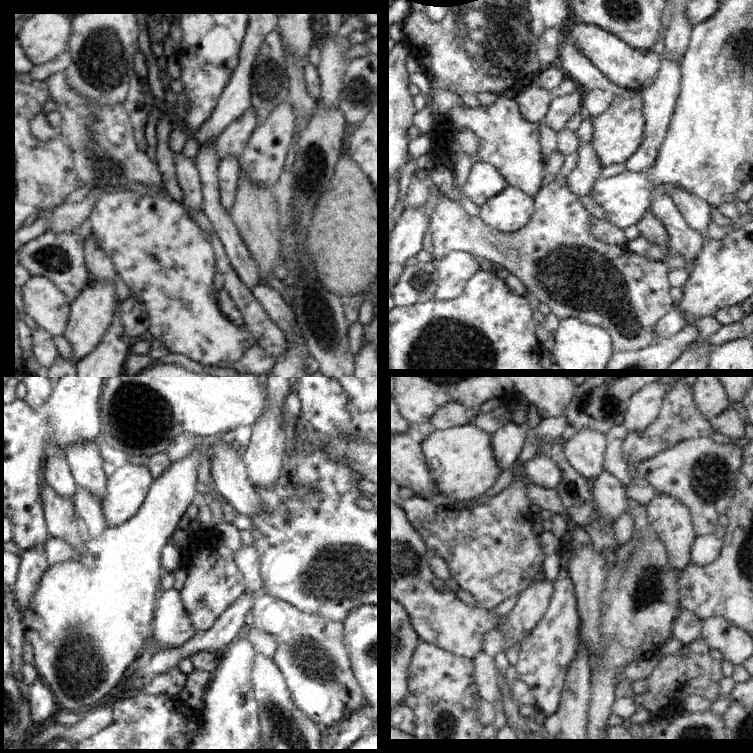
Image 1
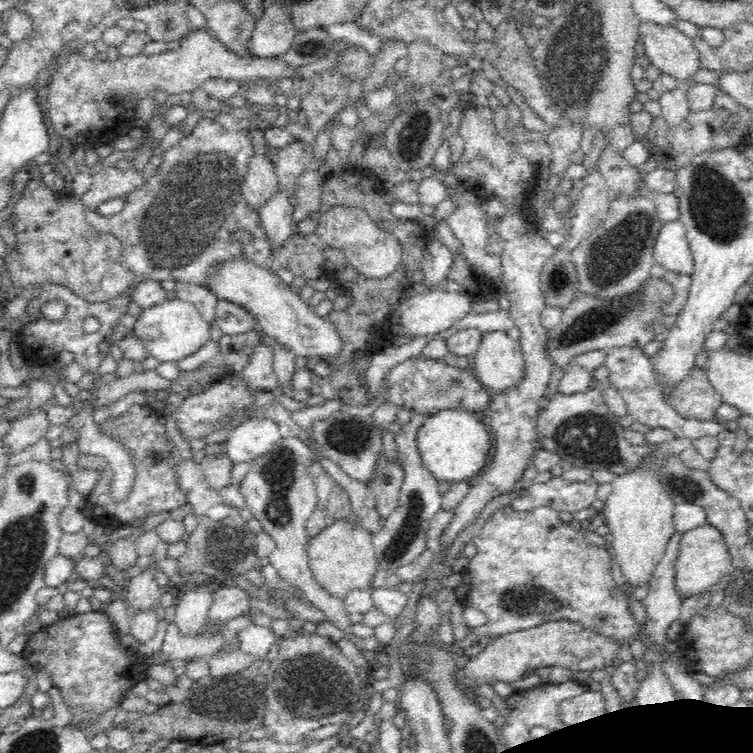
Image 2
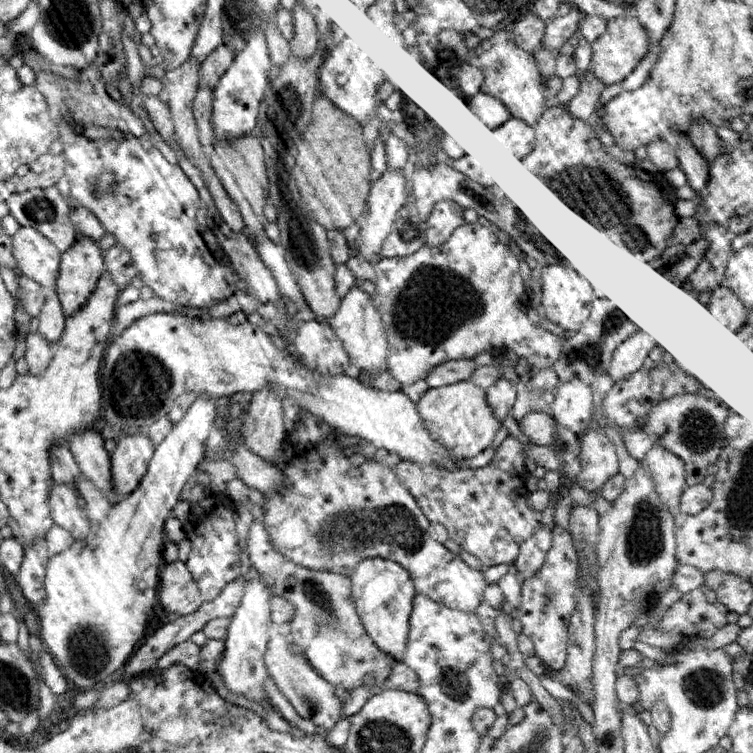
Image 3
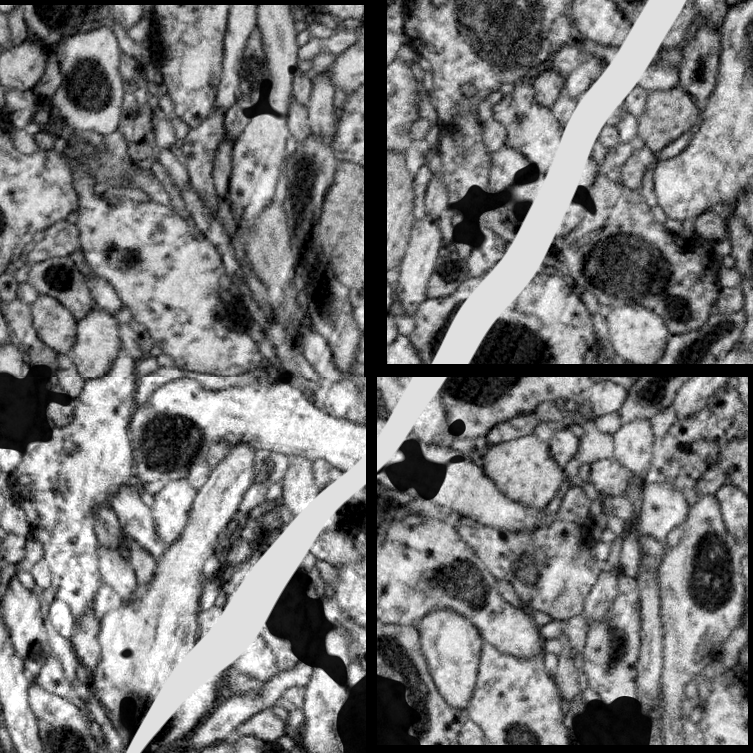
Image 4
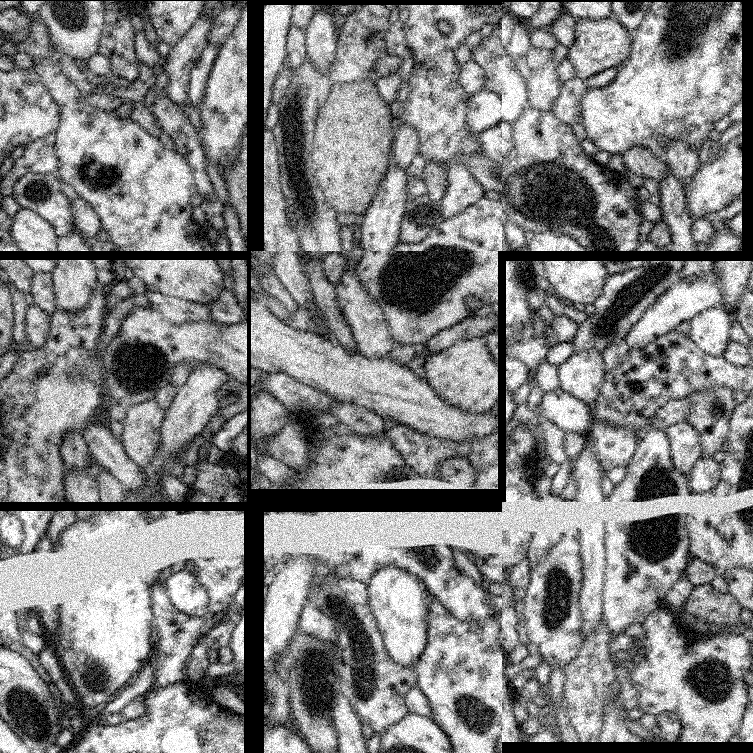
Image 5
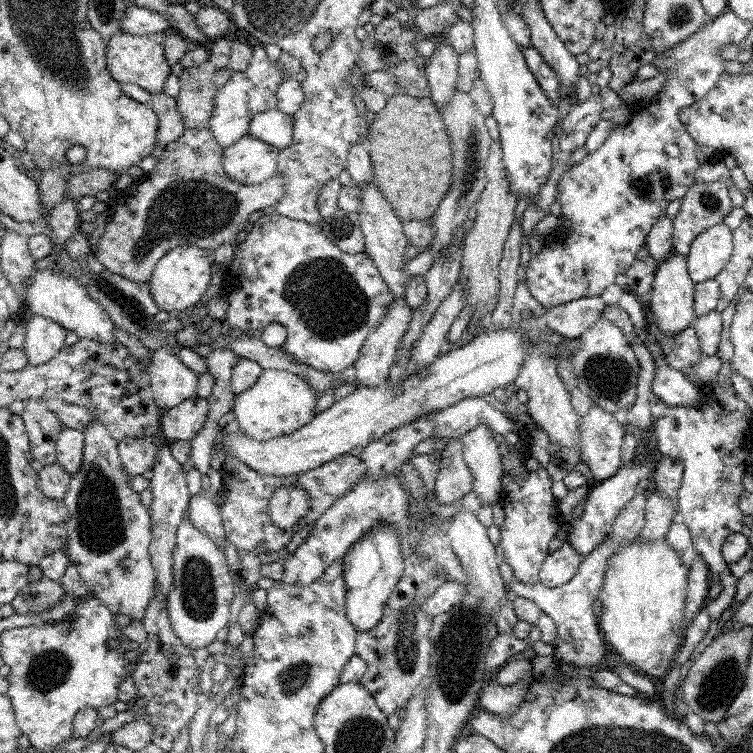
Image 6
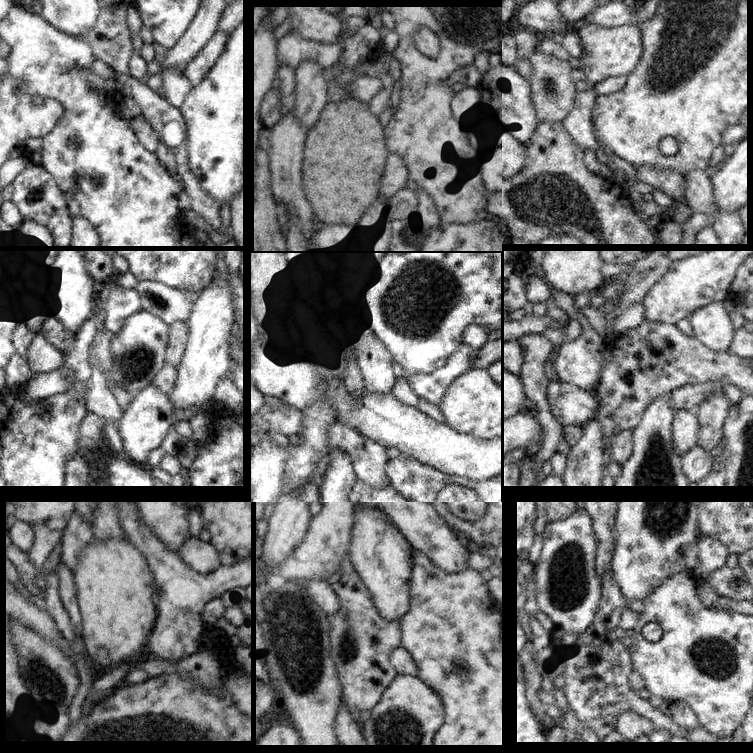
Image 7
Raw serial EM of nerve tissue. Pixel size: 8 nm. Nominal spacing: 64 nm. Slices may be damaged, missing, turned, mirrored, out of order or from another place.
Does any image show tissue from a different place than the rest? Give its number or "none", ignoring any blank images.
2

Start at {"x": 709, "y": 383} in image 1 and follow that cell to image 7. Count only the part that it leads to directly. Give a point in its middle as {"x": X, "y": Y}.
{"x": 711, "y": 326}

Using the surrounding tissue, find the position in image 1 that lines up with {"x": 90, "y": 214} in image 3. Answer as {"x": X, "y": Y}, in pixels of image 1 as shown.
{"x": 104, "y": 265}

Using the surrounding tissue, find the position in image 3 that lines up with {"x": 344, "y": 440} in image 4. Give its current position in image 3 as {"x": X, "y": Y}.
{"x": 308, "y": 385}

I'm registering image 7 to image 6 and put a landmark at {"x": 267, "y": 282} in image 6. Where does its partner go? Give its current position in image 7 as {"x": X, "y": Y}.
{"x": 483, "y": 283}

